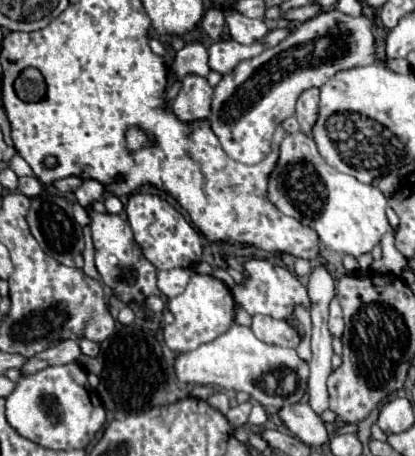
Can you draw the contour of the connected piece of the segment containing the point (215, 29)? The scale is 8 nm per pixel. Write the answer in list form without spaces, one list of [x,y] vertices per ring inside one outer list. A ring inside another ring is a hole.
[[[208,9],[200,21],[202,29],[208,33],[208,37],[212,41],[218,41],[220,35],[222,35],[222,29],[226,25],[226,19],[224,19],[224,13],[218,11],[218,9]]]

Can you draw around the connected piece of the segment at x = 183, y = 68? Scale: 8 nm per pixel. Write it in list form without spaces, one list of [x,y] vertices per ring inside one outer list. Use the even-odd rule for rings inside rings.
[[[188,43],[186,47],[182,47],[176,53],[174,63],[170,67],[170,79],[172,81],[182,81],[190,73],[200,75],[200,77],[206,77],[210,73],[208,49],[200,43]]]

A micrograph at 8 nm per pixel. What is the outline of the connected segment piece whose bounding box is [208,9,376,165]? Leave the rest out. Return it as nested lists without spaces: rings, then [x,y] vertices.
[[[338,9],[322,11],[298,25],[276,47],[266,49],[250,61],[238,63],[214,87],[210,127],[224,151],[246,165],[262,161],[270,153],[274,129],[280,121],[294,115],[298,95],[310,87],[322,87],[334,73],[356,65],[374,63],[374,35],[368,17],[350,17]]]

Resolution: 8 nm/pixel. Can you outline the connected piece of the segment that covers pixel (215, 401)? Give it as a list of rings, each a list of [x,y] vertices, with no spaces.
[[[222,391],[210,395],[210,397],[208,397],[208,403],[210,403],[214,409],[218,409],[220,413],[228,413],[228,409],[230,409],[230,405],[228,405],[228,395],[222,393]]]

